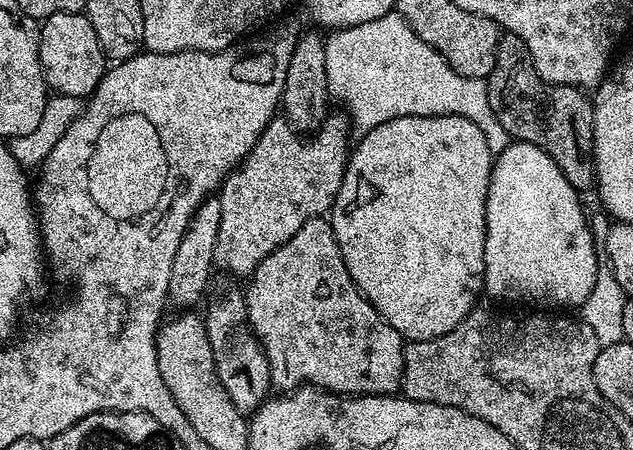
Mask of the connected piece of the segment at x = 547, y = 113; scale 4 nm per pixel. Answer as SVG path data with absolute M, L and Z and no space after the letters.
M508 32L502 33L497 45L495 68L487 79L491 109L499 116L499 124L507 128L510 139L518 142L530 142L547 152L555 164L567 176L567 180L579 192L592 187L595 182L593 172L593 104L590 95L576 86L555 86L545 82L535 72L535 64L527 52L527 44L519 40L519 36Z

